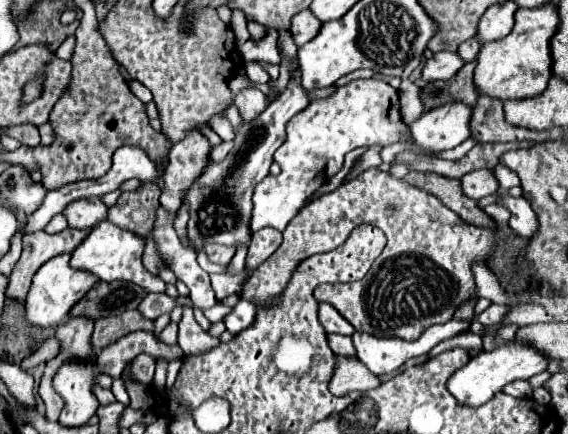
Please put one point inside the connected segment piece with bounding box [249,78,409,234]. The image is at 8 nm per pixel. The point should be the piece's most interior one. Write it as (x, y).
(364, 112)

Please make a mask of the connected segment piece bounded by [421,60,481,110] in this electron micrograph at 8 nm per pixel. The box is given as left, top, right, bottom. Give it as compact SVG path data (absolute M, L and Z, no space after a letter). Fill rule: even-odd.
M475 60L467 62L455 78L451 80L439 80L431 82L421 90L421 98L425 102L425 110L431 110L435 106L441 106L445 102L465 102L473 104L481 94L477 94L477 88L473 86L473 70L475 70Z

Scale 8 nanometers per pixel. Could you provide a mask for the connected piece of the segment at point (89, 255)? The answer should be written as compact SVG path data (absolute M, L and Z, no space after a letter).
M105 220L91 230L91 234L81 242L81 246L75 248L73 258L71 258L71 266L77 270L89 270L105 282L125 280L125 282L133 282L149 292L165 292L165 282L161 278L149 274L143 266L143 262L141 262L143 248L145 248L145 244L143 244L141 236L137 236L129 230L123 230L123 228Z

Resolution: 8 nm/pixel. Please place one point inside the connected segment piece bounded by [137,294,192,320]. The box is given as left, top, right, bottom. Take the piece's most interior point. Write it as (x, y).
(153, 305)

